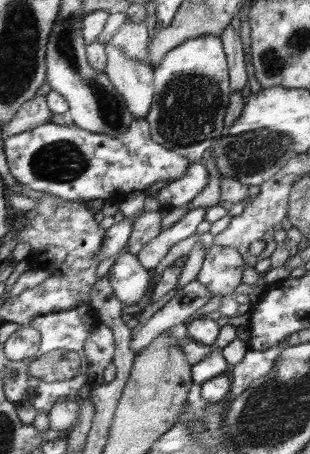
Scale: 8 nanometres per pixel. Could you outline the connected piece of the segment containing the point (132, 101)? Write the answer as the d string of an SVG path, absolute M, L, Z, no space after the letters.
M106 44L105 53L105 73L126 99L126 105L134 117L144 118L153 103L154 68L149 63L129 58L113 44Z

